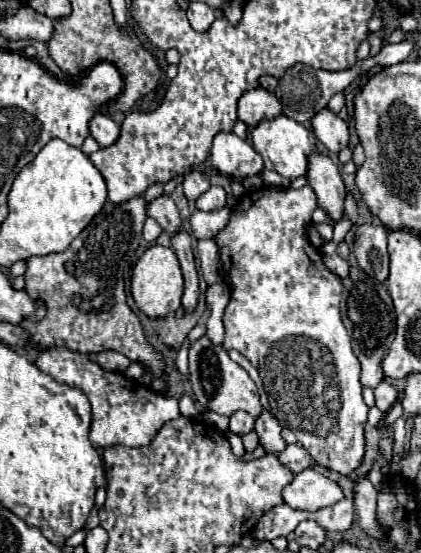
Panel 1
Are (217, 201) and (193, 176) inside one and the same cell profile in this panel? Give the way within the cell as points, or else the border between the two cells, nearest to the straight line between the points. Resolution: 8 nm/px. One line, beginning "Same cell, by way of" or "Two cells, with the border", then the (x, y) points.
Two cells, with the border (192, 205), (194, 204), (194, 201), (196, 201), (196, 199), (198, 199), (198, 197), (200, 197), (202, 193), (205, 193), (212, 185)

